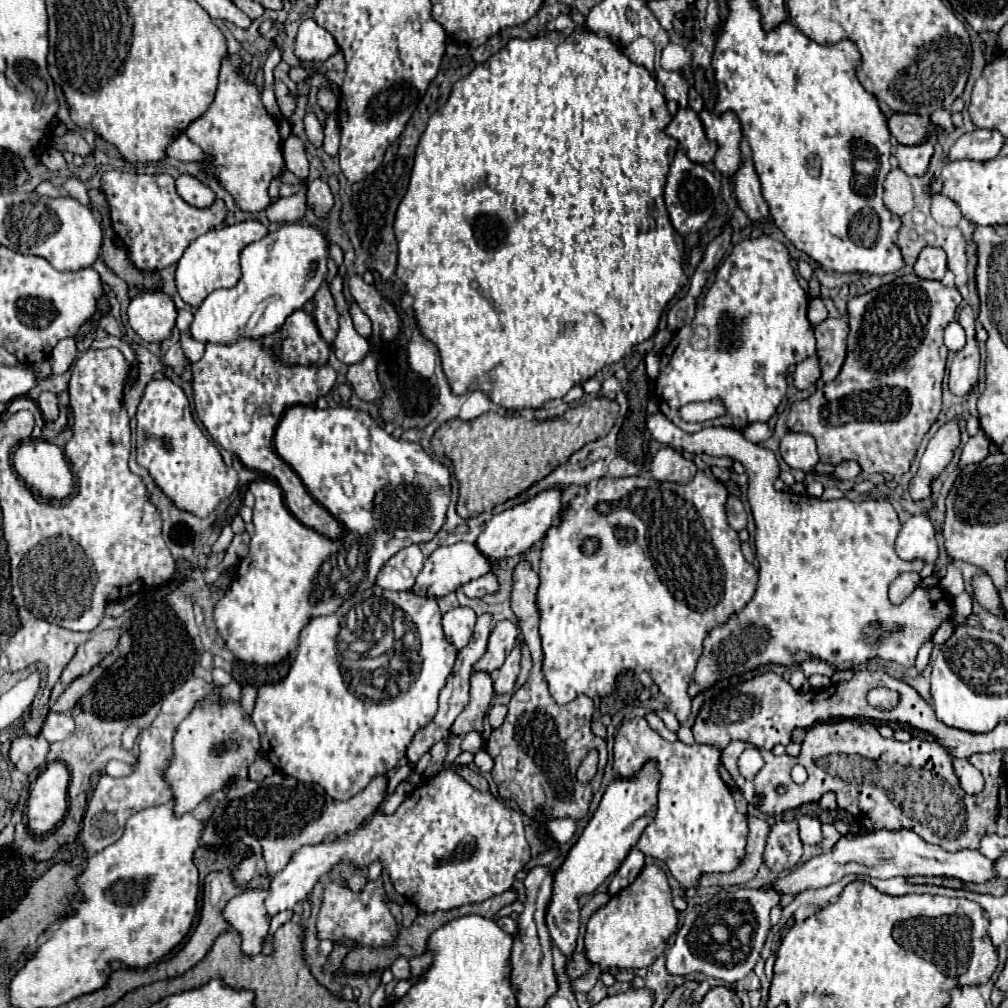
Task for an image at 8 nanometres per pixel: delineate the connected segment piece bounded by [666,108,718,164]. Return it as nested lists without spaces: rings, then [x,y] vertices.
[[[690,108],[678,110],[678,114],[668,124],[666,134],[676,138],[680,142],[680,146],[686,150],[686,156],[698,164],[712,162],[712,158],[718,150],[718,144],[706,138],[704,126],[702,126],[698,114]]]

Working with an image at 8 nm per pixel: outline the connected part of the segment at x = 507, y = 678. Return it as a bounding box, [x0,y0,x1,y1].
[494,646,520,696]

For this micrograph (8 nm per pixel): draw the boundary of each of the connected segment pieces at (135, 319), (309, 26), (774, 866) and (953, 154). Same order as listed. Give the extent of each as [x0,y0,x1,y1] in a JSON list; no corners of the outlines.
[[128,292,176,342],[294,18,338,62],[764,822,802,872],[950,128,1006,162]]

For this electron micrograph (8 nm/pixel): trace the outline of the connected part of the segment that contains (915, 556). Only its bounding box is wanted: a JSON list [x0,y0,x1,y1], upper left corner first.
[896,516,938,564]

